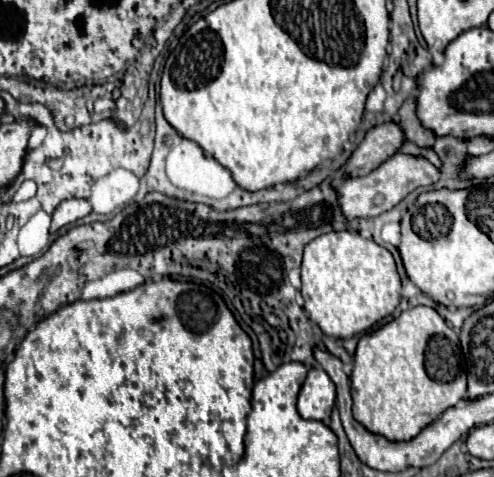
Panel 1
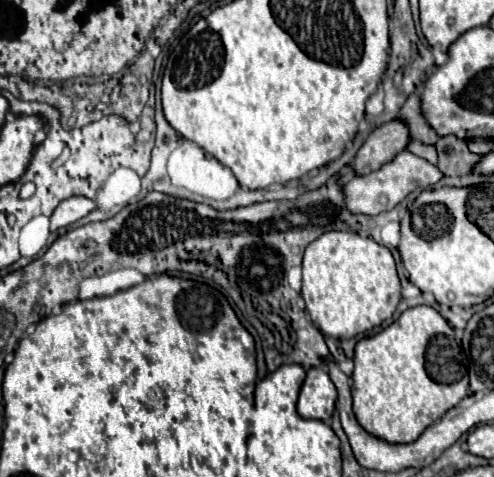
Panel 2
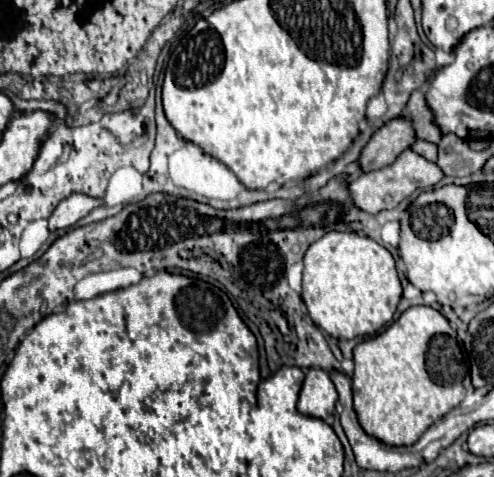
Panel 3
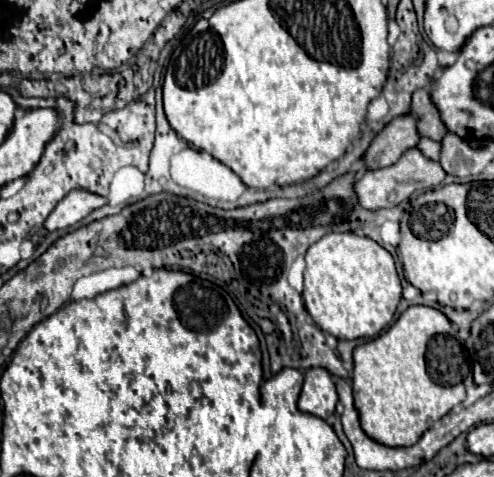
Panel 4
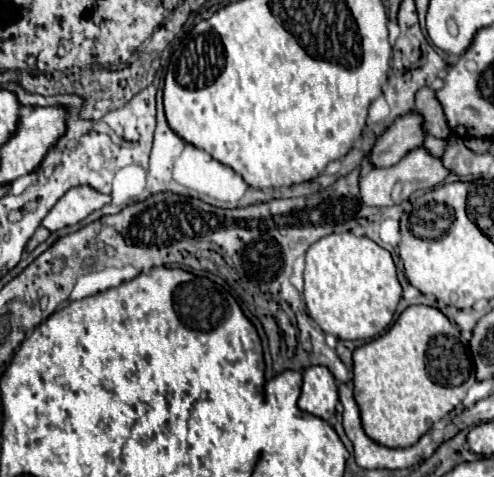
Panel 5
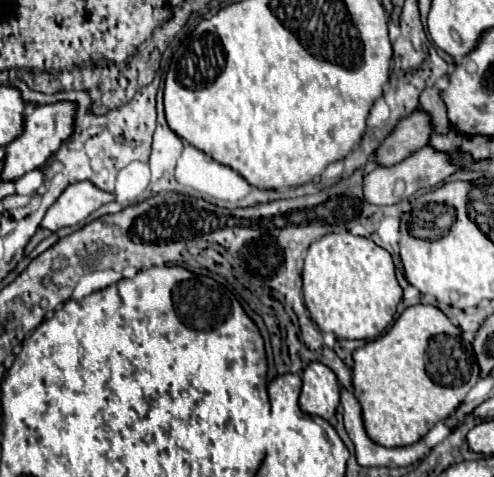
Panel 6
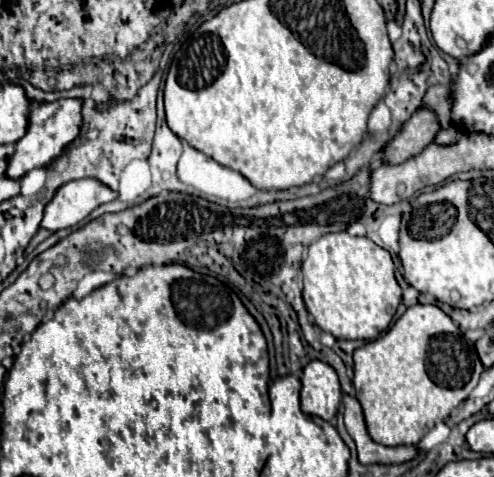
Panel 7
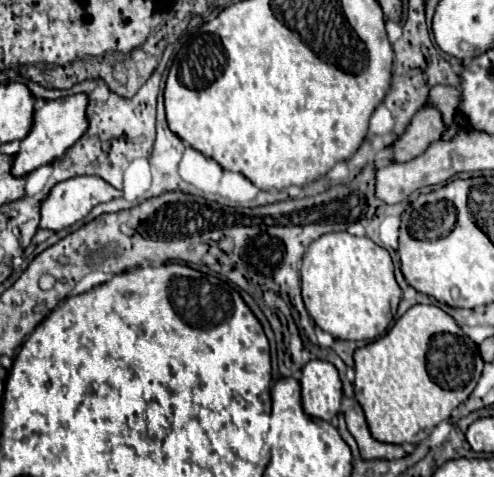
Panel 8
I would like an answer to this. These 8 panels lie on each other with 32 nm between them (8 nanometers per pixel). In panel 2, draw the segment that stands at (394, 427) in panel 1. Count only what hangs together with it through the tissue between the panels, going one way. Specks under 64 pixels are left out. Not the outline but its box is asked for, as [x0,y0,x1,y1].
[352,306,468,444]

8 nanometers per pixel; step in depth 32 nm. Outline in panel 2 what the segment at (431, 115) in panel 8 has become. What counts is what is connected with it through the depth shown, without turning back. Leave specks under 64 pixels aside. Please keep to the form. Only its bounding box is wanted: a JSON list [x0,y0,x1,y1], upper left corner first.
[350,120,410,176]

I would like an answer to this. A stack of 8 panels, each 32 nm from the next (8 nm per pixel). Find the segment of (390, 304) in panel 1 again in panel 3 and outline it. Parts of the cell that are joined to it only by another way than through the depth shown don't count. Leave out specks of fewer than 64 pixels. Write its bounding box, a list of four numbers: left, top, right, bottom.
[302,232,402,338]

